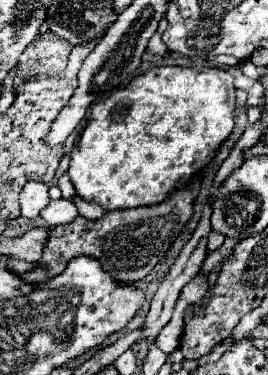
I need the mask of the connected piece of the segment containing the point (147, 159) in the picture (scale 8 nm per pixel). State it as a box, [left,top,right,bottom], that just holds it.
[68,66,234,210]

